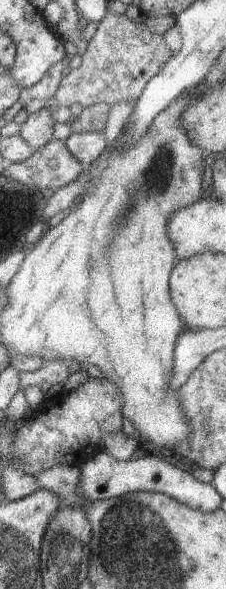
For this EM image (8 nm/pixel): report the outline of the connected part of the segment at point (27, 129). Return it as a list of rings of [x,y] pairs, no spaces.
[[[44,103],[38,112],[27,115],[24,123],[20,125],[18,135],[22,136],[29,146],[36,149],[53,139],[55,123],[50,105]]]

